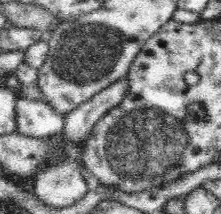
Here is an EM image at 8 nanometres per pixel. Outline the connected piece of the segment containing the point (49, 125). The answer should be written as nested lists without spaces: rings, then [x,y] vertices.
[[[18,98],[17,132],[37,139],[59,135],[64,128],[64,115],[57,113],[51,105],[39,100]]]

